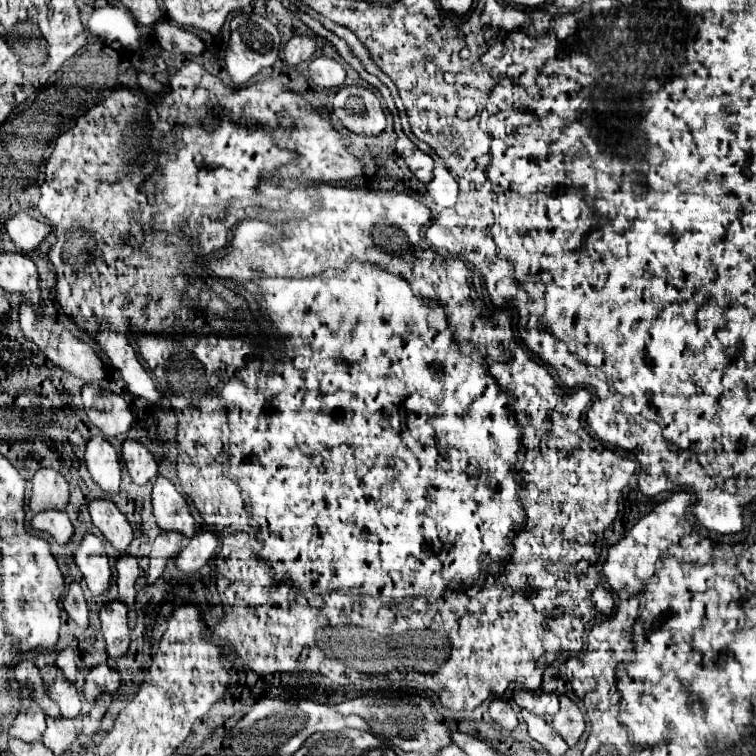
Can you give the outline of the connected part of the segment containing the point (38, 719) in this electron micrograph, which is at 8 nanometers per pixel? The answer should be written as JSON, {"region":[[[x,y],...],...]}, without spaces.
{"region":[[[38,705],[26,707],[16,717],[14,725],[10,727],[10,737],[18,737],[24,741],[36,741],[42,737],[46,725],[44,725],[44,713]]]}

